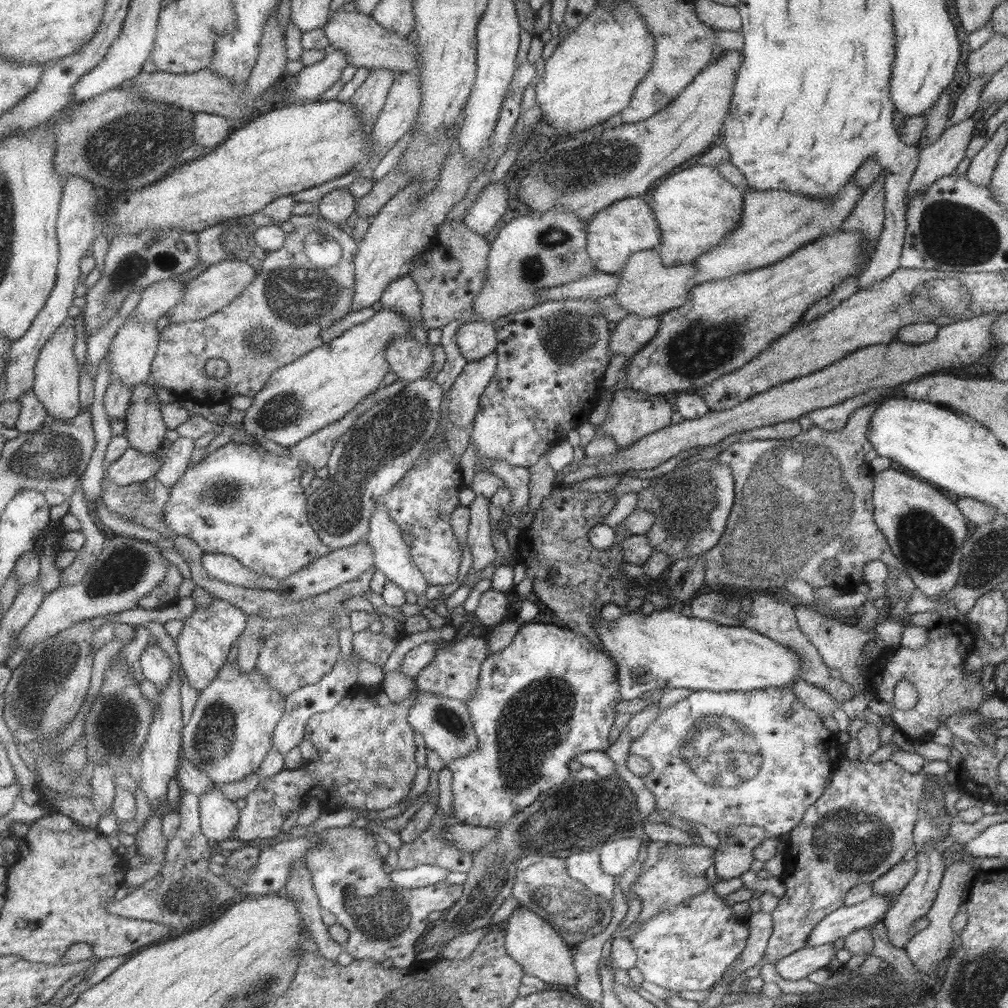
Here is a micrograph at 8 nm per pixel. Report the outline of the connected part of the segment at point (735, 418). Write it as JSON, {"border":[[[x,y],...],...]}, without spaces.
{"border":[[[999,312],[979,314],[973,318],[958,320],[952,324],[941,326],[933,340],[924,344],[905,344],[897,340],[888,344],[870,345],[845,355],[829,366],[799,378],[793,378],[767,389],[766,392],[751,396],[745,402],[733,406],[729,410],[708,411],[700,419],[687,420],[669,424],[653,433],[641,435],[629,447],[617,449],[611,455],[601,457],[594,465],[597,468],[595,477],[621,475],[623,470],[647,470],[669,460],[681,450],[689,450],[693,446],[706,447],[718,444],[725,436],[734,432],[747,433],[752,428],[769,426],[783,421],[790,421],[804,416],[817,408],[835,406],[853,398],[857,394],[867,392],[875,387],[893,387],[901,382],[909,382],[917,376],[931,374],[939,368],[948,368],[957,364],[973,364],[981,357],[993,352],[995,342],[988,334],[993,319]]]}

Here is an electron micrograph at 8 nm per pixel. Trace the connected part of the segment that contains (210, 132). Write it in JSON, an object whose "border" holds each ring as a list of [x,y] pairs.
{"border":[[[198,112],[193,114],[193,144],[202,146],[204,151],[214,149],[229,134],[232,122],[223,116]]]}

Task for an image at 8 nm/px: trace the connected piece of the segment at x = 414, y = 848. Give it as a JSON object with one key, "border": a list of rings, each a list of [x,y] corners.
{"border":[[[433,815],[428,827],[423,830],[413,841],[401,843],[397,848],[397,868],[413,867],[418,863],[432,863],[435,866],[445,868],[449,872],[467,872],[472,863],[469,851],[461,851],[459,847],[449,845],[443,837],[441,830],[445,828],[445,822],[439,815]]]}

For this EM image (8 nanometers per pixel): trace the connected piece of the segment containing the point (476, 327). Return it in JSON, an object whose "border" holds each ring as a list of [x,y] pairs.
{"border":[[[465,322],[457,328],[455,343],[467,363],[479,360],[494,352],[496,348],[497,340],[494,327],[491,323]]]}

